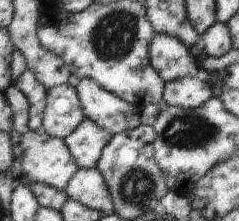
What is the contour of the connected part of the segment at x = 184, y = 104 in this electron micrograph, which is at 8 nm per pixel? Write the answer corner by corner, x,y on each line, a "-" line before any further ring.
178,78
165,83
163,102
182,109
194,109
204,105
212,95
209,80
198,78

